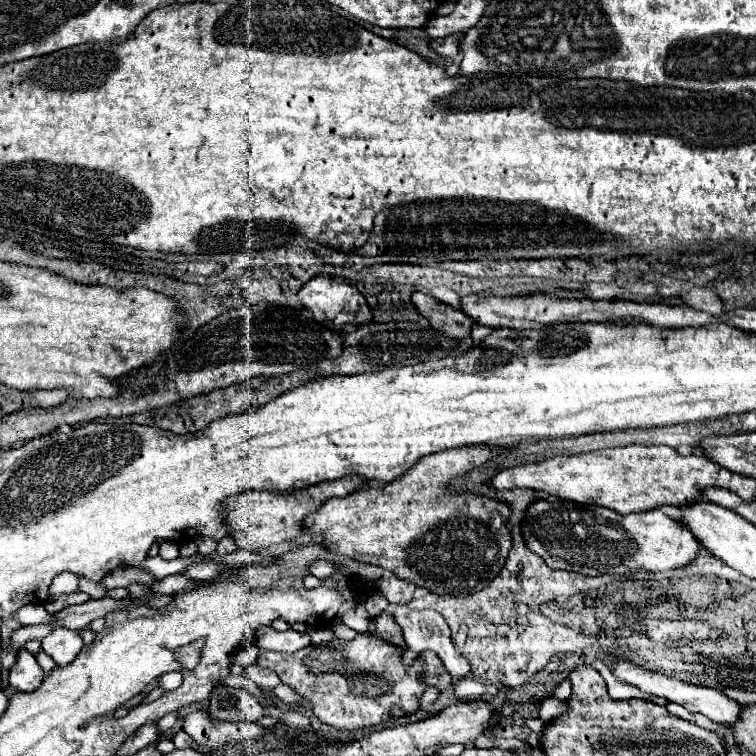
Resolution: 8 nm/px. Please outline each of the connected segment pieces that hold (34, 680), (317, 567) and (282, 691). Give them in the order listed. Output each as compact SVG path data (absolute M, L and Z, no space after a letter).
M20 649L18 659L10 669L10 685L16 691L26 691L28 693L28 691L38 689L42 679L44 679L44 671L38 665L34 653L30 653L26 649Z
M316 561L312 565L312 575L316 575L316 577L328 577L328 575L334 575L334 573L336 573L336 567L328 565L326 561Z
M280 683L280 685L274 687L274 695L276 695L280 701L284 701L284 703L300 703L300 705L304 705L306 709L310 709L308 701L300 701L300 697L296 697L296 693L292 693L292 689L290 689L288 685L284 685L284 683Z

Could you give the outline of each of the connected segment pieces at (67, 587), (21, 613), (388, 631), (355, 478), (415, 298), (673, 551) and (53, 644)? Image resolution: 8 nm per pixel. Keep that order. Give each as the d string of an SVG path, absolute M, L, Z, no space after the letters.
M62 573L58 575L52 585L50 585L50 595L60 595L60 593L74 593L78 591L78 577L72 573Z
M24 605L24 607L20 607L18 609L18 613L14 613L12 615L18 623L22 623L22 625L32 625L32 623L42 623L42 621L48 621L52 615L48 615L46 613L46 609L42 607L42 605Z
M378 613L374 617L374 629L380 633L380 637L384 637L388 643L394 643L394 645L400 645L404 647L404 639L402 639L402 629L400 625L396 623L394 615L392 613Z
M348 475L336 481L324 481L318 485L312 485L308 489L302 489L300 493L292 493L292 497L280 497L276 493L260 493L260 491L244 491L236 497L230 497L226 501L226 523L232 529L232 537L236 539L236 545L246 551L262 551L270 545L292 541L298 535L306 531L306 517L314 511L318 511L328 499L332 497L344 497L348 493L354 493L356 489L362 489L366 485L366 479L360 475Z
M414 291L412 293L412 303L418 307L418 311L426 319L430 319L432 327L446 337L464 339L472 333L472 329L476 325L476 321L472 317L468 317L462 309L454 309L450 305L444 305L428 293Z
M542 499L528 507L522 535L548 567L580 575L624 575L634 571L670 571L688 567L704 545L684 521L676 521L660 509L652 513L620 515L606 507L576 505L574 501Z
M54 629L52 635L42 641L42 649L56 661L56 665L68 665L72 659L76 659L82 645L84 641L78 631L68 629Z

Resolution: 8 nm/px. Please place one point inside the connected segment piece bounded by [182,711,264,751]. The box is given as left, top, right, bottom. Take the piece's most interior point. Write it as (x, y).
(210, 733)

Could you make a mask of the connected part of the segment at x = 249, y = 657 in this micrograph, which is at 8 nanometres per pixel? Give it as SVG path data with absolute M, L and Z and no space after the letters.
M248 645L248 647L244 647L238 655L234 655L232 661L238 663L242 669L246 669L246 667L250 667L250 665L256 663L258 653L260 653L260 649L256 649L256 645Z

